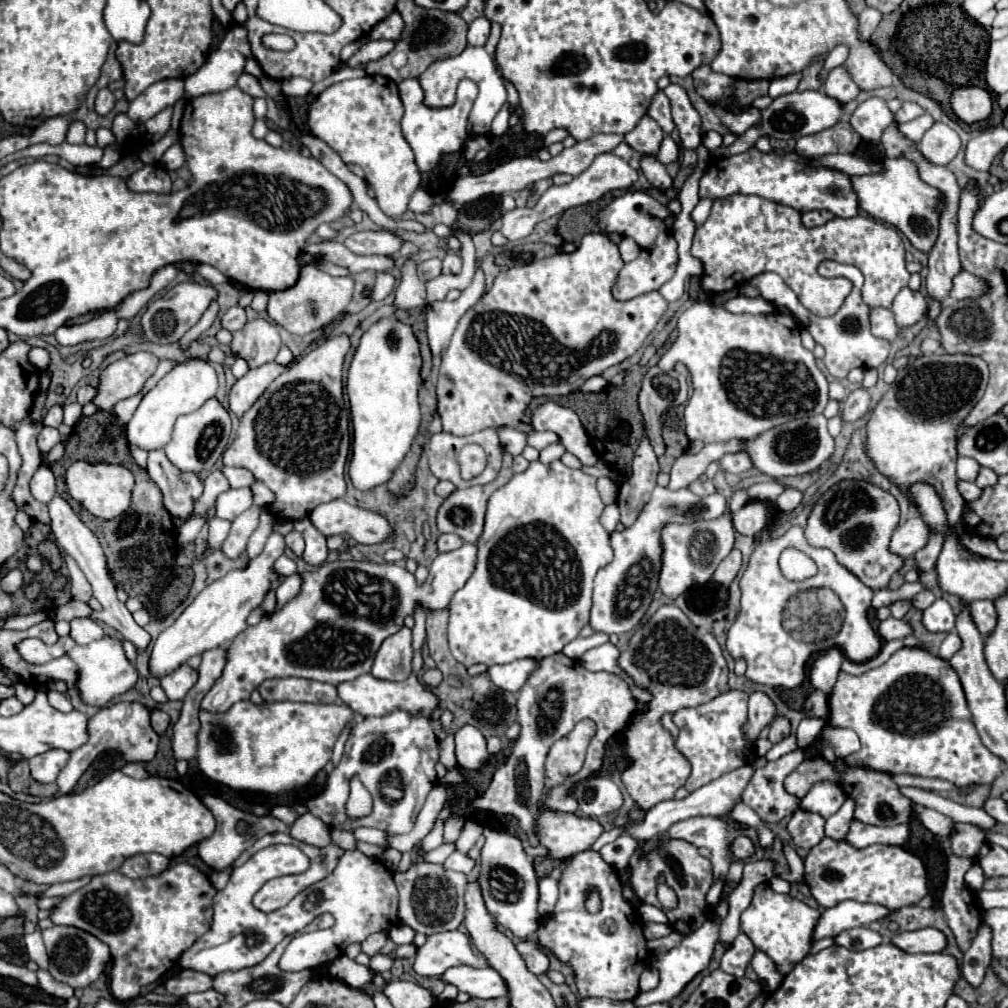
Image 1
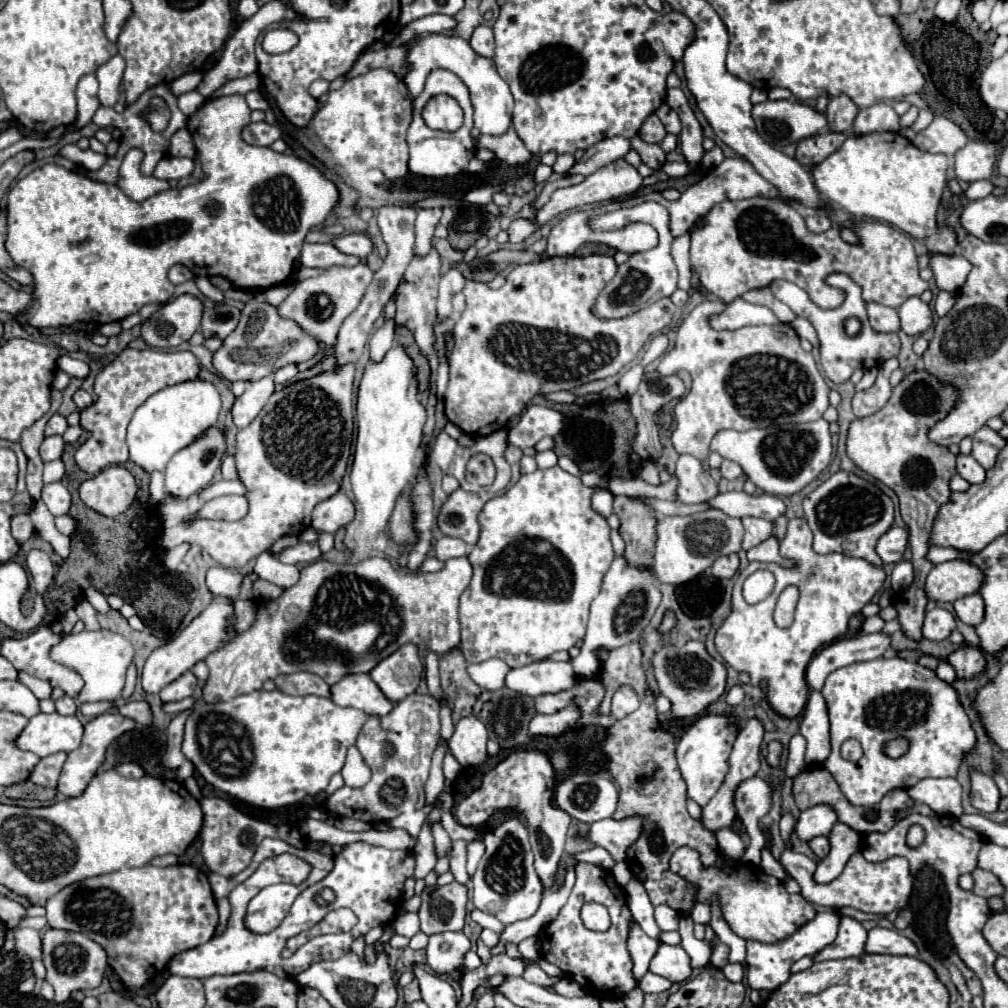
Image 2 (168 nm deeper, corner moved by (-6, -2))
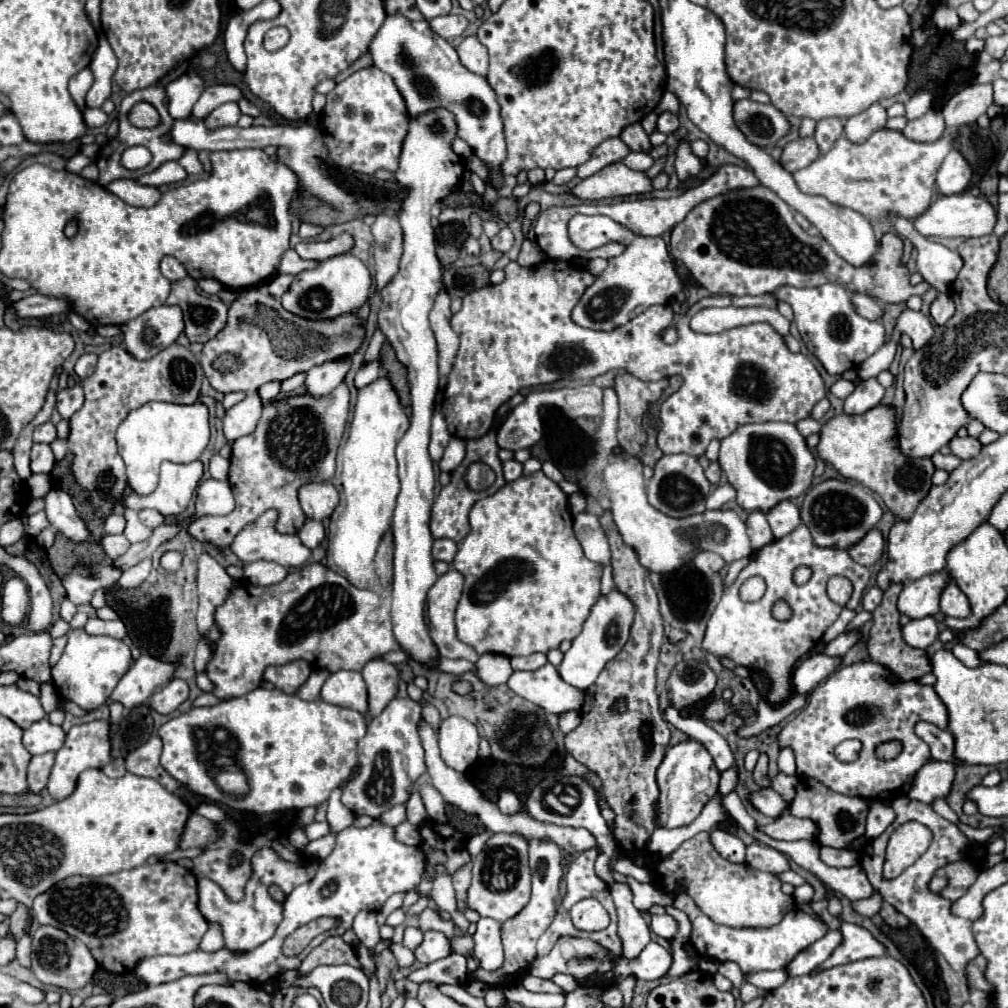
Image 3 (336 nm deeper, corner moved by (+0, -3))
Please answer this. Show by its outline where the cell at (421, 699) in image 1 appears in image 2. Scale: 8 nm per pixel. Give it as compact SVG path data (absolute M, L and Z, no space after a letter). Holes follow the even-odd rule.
M370 674L344 676L344 680L332 686L332 702L340 706L358 708L368 716L386 716L396 706L396 702L388 700L382 694Z

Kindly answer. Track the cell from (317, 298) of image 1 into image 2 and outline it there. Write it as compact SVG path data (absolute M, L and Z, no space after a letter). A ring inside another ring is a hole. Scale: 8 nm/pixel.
M358 264L356 268L328 268L320 276L298 282L286 296L286 300L278 306L278 314L282 318L294 320L306 334L320 338L322 342L332 346L342 322L356 310L358 302L362 300L366 286L372 282L372 276L374 272L366 264Z

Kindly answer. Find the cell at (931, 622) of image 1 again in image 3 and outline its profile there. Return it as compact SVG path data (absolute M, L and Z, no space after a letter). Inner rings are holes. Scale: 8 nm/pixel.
M924 617L918 621L910 621L908 625L902 627L902 639L914 647L914 649L928 649L934 639L938 637L940 629L934 617Z

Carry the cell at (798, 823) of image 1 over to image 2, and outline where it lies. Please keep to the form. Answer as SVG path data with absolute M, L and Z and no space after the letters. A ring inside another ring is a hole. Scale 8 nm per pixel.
M816 836L816 838L812 838L812 840L808 842L808 846L810 846L810 850L812 850L818 858L824 858L824 856L828 854L828 850L830 850L830 844L828 844L828 838L826 838L826 836Z

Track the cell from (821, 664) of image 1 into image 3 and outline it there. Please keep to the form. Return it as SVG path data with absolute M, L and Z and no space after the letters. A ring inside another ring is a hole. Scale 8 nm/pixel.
M812 653L802 659L792 673L794 695L808 695L820 681L824 681L840 663L838 657L826 657L822 653Z

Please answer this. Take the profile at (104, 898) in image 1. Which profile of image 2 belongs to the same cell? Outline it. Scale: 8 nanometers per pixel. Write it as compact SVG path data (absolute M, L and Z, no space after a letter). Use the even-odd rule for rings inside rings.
M148 864L142 868L128 868L70 884L46 902L46 918L52 928L82 932L98 942L108 952L108 964L130 992L144 988L158 972L166 970L176 954L208 942L220 922L216 898L206 874L194 866L182 864L168 868L156 868Z

